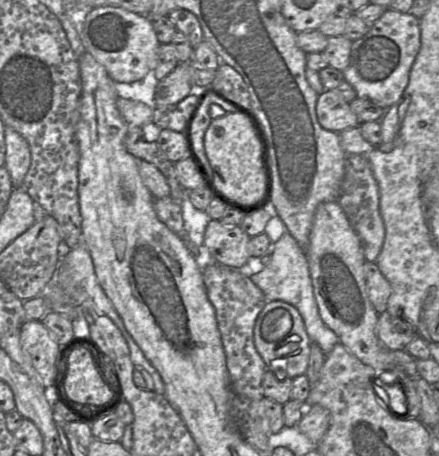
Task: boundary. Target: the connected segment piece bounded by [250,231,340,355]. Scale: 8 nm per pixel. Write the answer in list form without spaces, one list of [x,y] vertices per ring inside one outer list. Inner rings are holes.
[[[288,231],[274,243],[274,251],[269,263],[250,278],[262,290],[267,301],[284,301],[299,311],[310,343],[316,343],[324,355],[329,354],[334,346],[340,343],[339,337],[323,322],[319,314],[306,254]]]

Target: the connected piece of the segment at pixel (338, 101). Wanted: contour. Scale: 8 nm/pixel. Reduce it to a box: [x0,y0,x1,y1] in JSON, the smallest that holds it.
[316,89,360,133]

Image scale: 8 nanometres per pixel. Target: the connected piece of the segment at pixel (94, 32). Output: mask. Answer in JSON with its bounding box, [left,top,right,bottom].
[82,6,161,83]

